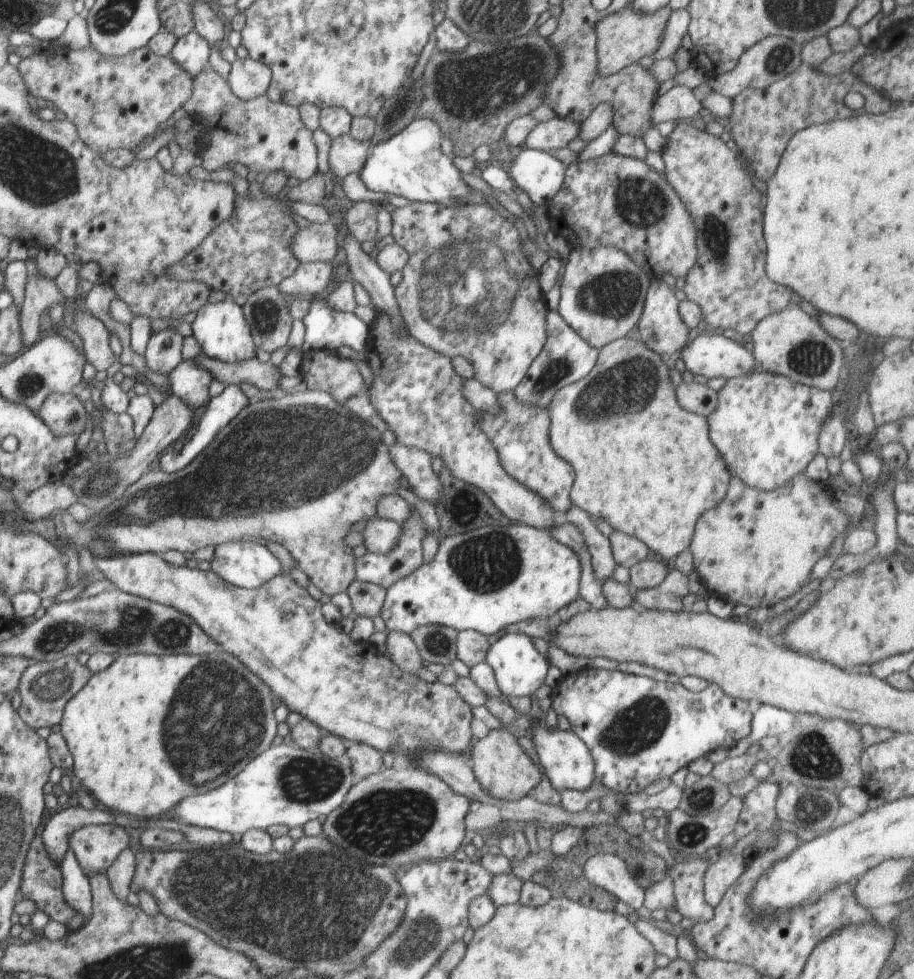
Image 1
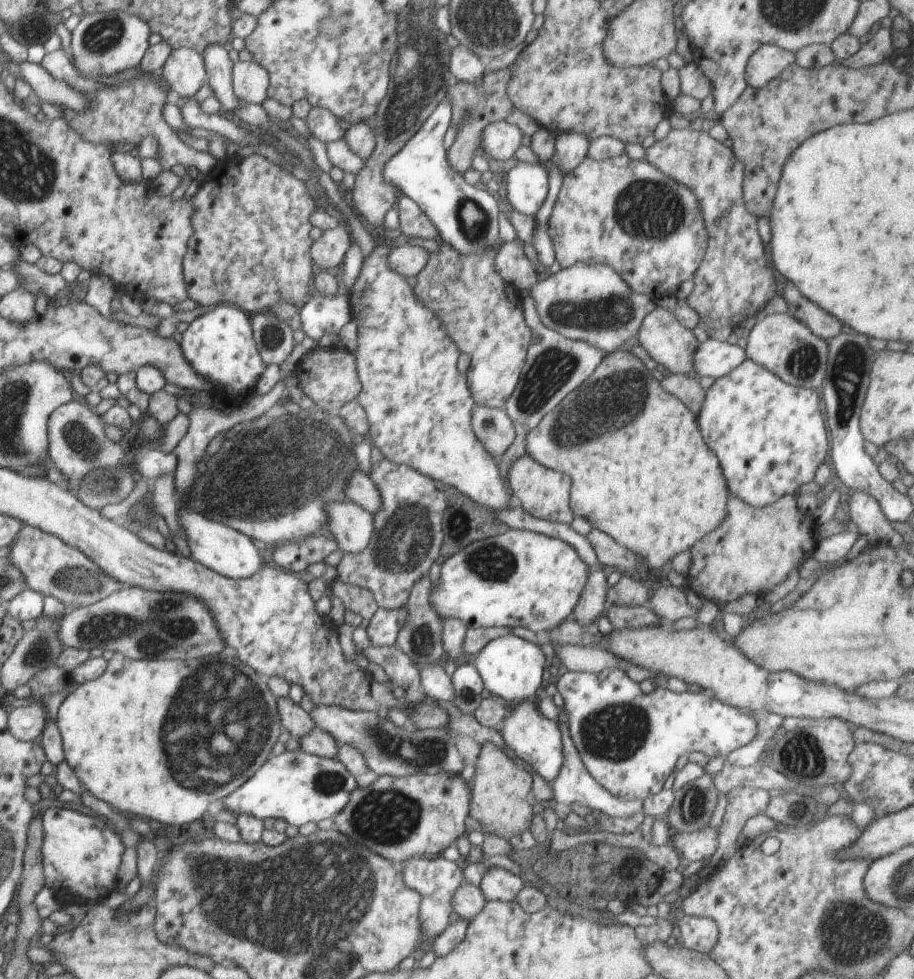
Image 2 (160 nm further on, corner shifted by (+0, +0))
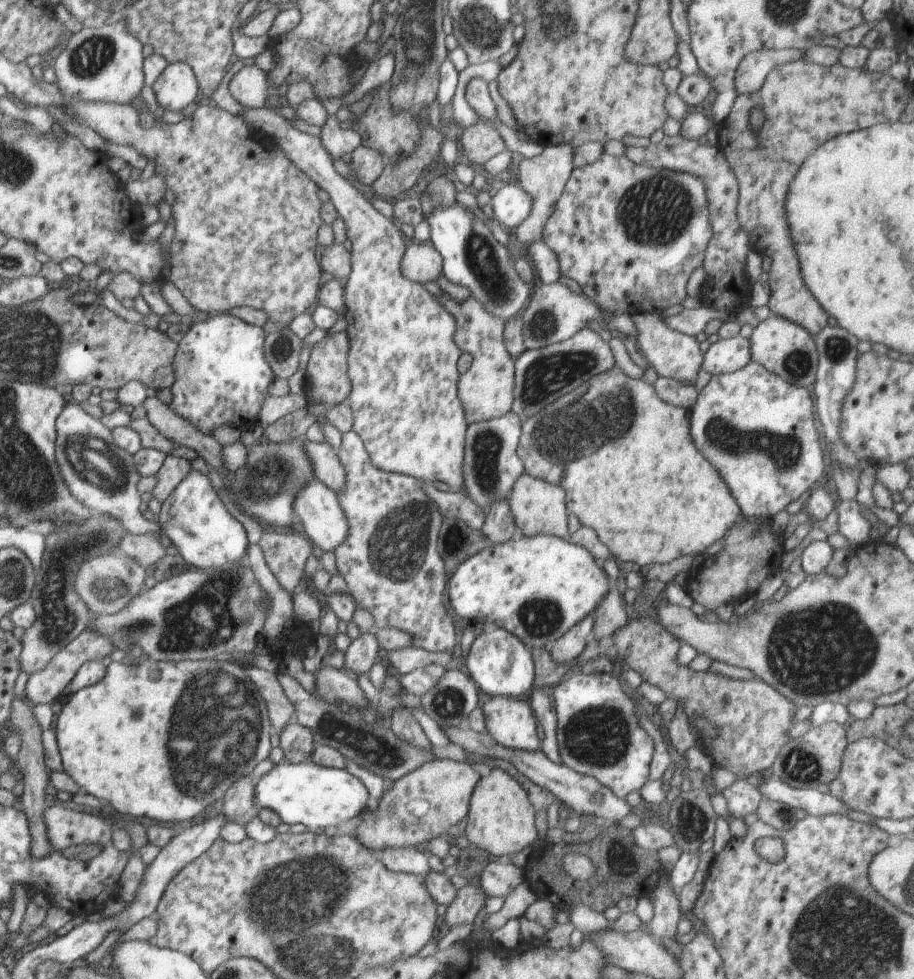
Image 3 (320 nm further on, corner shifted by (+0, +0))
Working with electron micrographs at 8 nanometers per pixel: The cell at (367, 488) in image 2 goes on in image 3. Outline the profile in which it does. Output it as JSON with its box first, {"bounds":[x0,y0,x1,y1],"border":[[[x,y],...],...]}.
{"bounds":[303,439,345,492],"border":[[[305,439],[303,450],[311,464],[312,478],[323,482],[334,492],[345,485],[345,470],[338,458],[337,449],[328,443]]]}

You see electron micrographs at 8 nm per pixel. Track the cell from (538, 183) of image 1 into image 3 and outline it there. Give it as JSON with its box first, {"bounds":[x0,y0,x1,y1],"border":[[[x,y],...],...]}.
{"bounds":[491,179,532,234],"border":[[[508,179],[508,184],[491,198],[494,222],[512,234],[530,214],[532,199],[515,179]]]}

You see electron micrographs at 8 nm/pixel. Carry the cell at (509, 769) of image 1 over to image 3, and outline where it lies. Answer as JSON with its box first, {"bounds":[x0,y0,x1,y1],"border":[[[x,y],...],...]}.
{"bounds":[464,769,538,860],"border":[[[492,769],[486,777],[481,777],[475,786],[469,802],[468,820],[464,838],[468,839],[471,846],[482,848],[498,860],[522,859],[527,849],[538,839],[536,825],[534,825],[534,807],[528,801],[528,792],[523,786],[501,769]]]}

